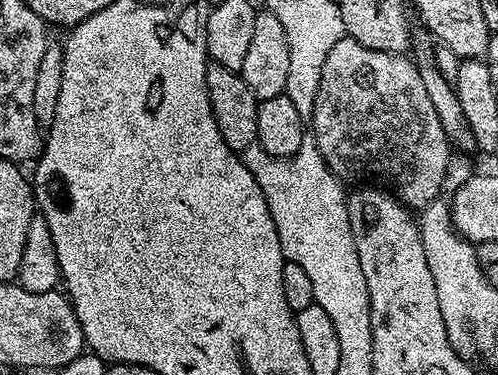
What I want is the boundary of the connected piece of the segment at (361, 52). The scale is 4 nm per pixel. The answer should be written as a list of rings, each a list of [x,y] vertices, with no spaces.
[[[351,38],[334,42],[334,50],[330,50],[330,54],[326,54],[326,63],[322,66],[322,78],[318,82],[318,94],[314,98],[314,110],[310,117],[310,136],[316,145],[316,149],[322,154],[326,166],[340,181],[360,180],[356,182],[375,182],[379,187],[391,192],[409,210],[423,210],[427,208],[433,200],[441,195],[440,191],[443,190],[444,184],[446,185],[448,180],[450,167],[450,159],[448,160],[450,141],[448,135],[442,130],[442,122],[438,122],[438,110],[434,110],[434,102],[430,102],[430,97],[426,94],[426,85],[422,82],[422,74],[416,69],[415,59],[399,52],[370,50]]]

